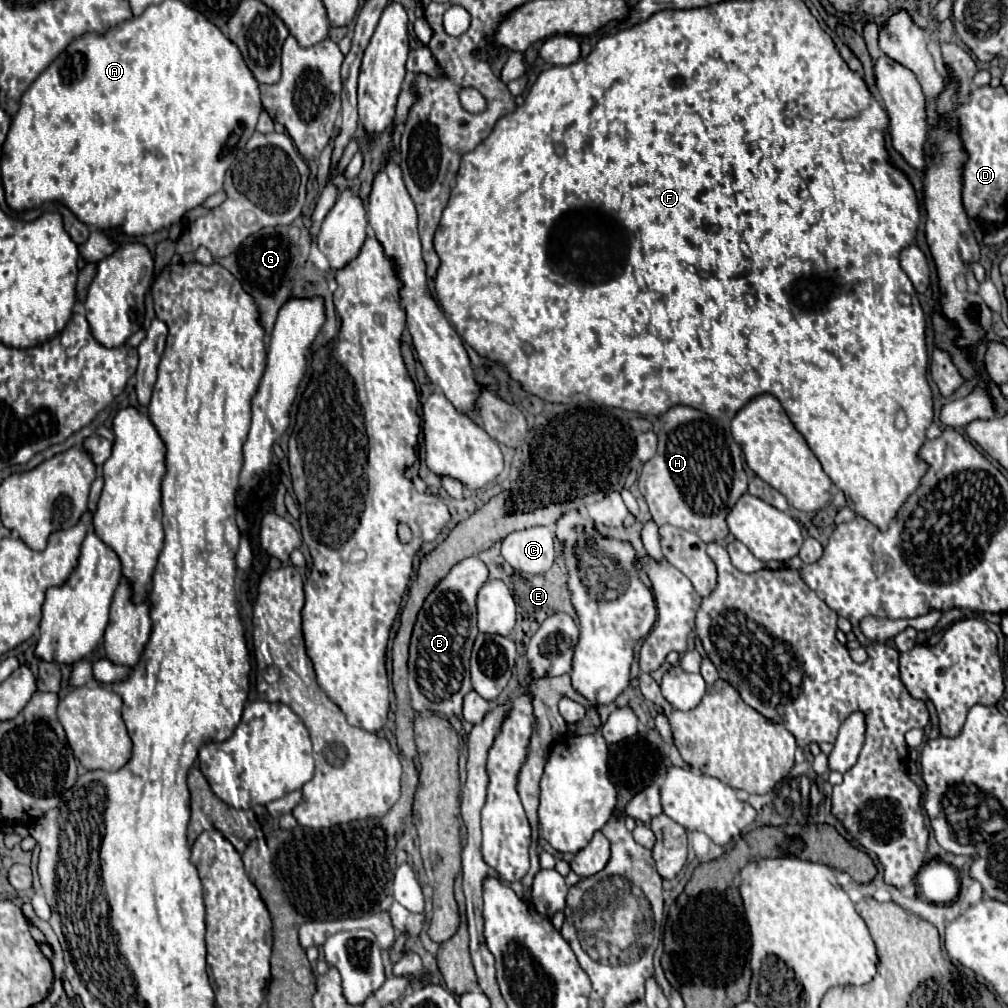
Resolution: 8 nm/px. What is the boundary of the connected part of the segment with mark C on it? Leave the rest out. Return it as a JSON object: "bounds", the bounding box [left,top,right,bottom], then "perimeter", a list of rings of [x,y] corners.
{"bounds":[502,527,556,573],"perimeter":[[[548,527],[514,531],[502,539],[502,557],[520,573],[544,573],[556,559],[554,531]]]}

